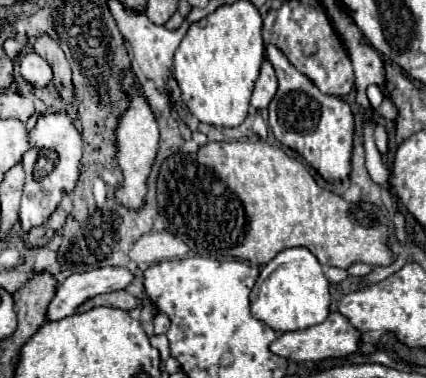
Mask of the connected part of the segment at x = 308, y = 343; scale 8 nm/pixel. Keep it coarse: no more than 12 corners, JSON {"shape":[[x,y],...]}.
{"shape":[[340,311],[270,345],[290,361],[344,357],[362,333]]}

